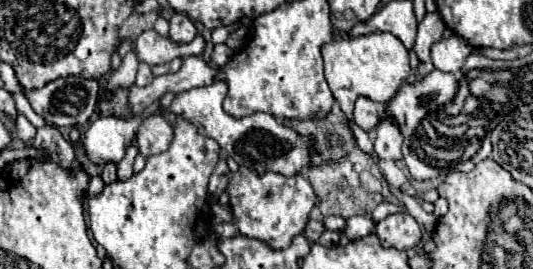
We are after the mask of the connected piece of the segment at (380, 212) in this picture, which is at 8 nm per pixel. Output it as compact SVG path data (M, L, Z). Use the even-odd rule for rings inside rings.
M381 202L375 210L373 210L373 220L375 222L381 222L385 220L389 214L399 214L399 212L407 212L403 206L395 206L391 202Z

